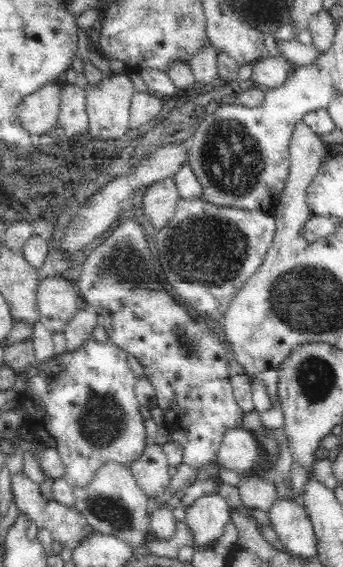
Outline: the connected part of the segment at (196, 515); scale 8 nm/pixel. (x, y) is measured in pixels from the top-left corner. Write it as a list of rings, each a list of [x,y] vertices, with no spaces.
[[[217,492],[200,496],[188,506],[183,520],[192,532],[194,550],[210,548],[218,542],[225,528],[231,524],[229,510],[226,499]]]

